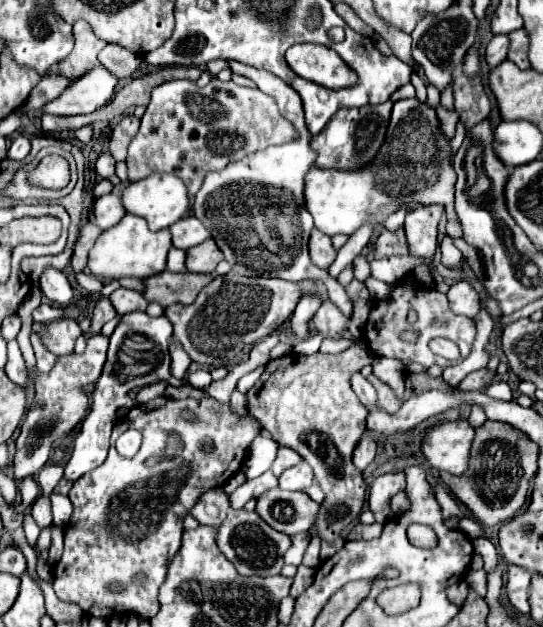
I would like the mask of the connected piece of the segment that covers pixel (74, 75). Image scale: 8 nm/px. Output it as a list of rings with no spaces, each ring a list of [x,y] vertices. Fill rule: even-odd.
[[[84,20],[74,22],[74,38],[76,38],[74,50],[64,58],[64,62],[58,62],[58,66],[54,66],[54,70],[50,70],[48,74],[48,76],[66,76],[70,84],[82,78],[82,74],[100,66],[98,52],[106,46],[106,42],[100,40],[94,34],[92,26],[86,24]]]

